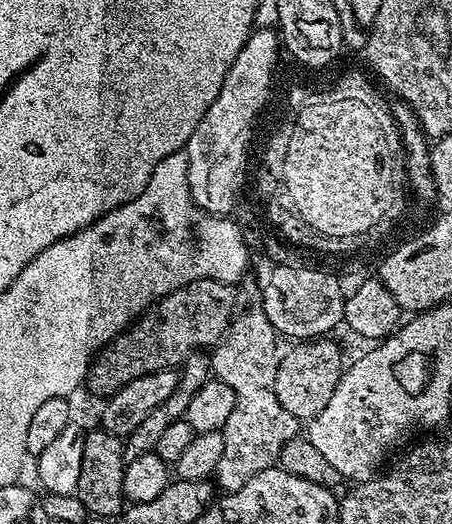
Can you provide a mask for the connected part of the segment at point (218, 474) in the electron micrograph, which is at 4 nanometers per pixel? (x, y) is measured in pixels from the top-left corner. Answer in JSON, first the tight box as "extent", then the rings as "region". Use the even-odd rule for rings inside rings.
{"extent":[209,279,300,493],"region":[[[246,279],[240,285],[240,297],[246,301],[246,313],[235,312],[230,328],[221,342],[209,354],[210,371],[217,380],[228,383],[236,395],[236,407],[221,429],[224,452],[216,466],[213,480],[222,493],[240,491],[252,475],[271,468],[277,462],[282,445],[299,436],[300,422],[284,411],[276,399],[276,367],[280,348],[274,340],[276,334],[268,315],[262,310],[262,290],[259,282]]]}

